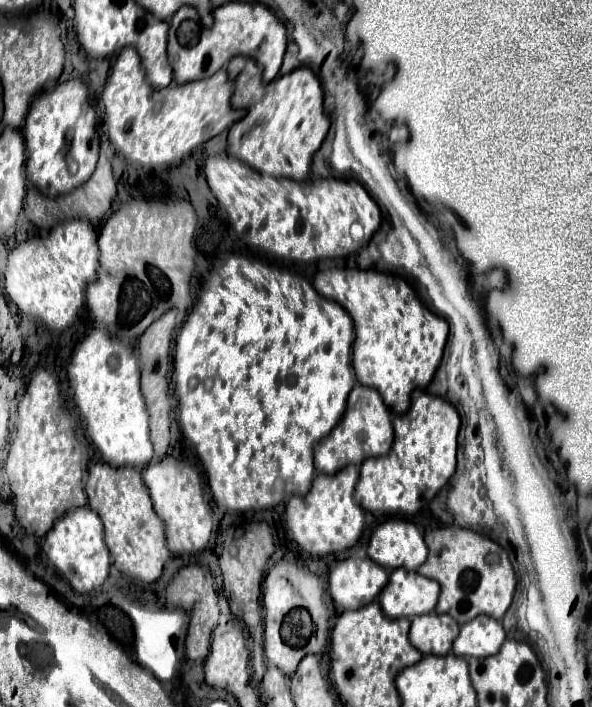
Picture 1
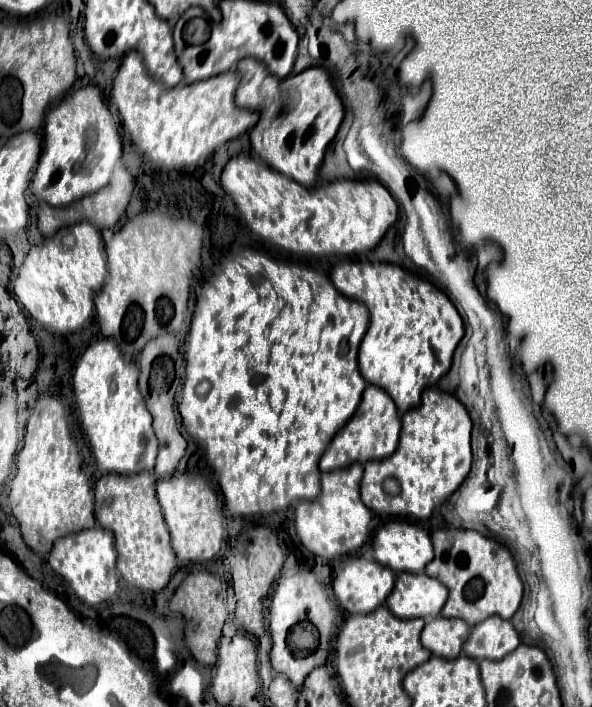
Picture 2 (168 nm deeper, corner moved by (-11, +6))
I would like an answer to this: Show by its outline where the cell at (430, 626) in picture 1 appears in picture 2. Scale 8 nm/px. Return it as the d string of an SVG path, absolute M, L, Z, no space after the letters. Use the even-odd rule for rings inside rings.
M437 617L433 621L427 621L421 633L421 643L437 657L455 659L459 657L467 637L469 637L469 625L465 621Z

